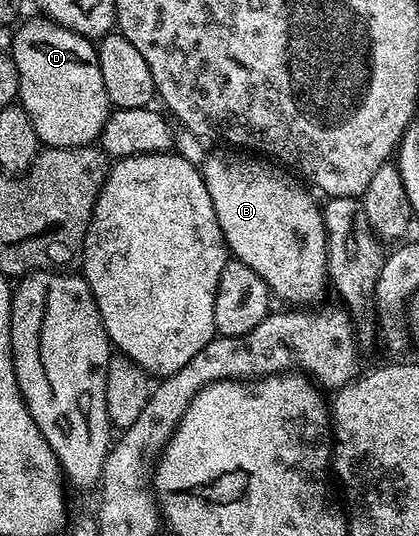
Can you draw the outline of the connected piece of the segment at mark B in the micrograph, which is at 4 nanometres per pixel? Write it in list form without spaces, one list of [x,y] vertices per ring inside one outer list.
[[[210,152],[199,168],[230,254],[247,263],[276,300],[289,307],[312,306],[327,293],[329,276],[322,206],[288,168],[257,155],[225,152]]]

